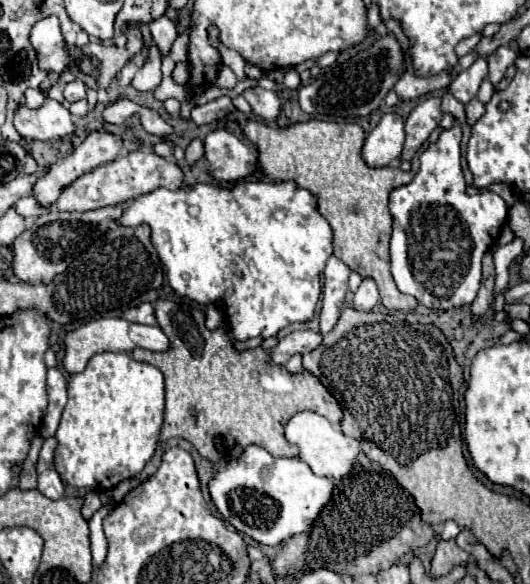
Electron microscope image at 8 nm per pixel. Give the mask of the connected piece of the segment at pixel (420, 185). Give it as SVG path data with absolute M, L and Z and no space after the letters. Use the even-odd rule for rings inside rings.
M454 121L454 127L442 131L438 141L422 153L420 171L412 185L390 193L390 213L394 217L390 241L392 277L402 293L438 311L470 305L476 299L482 257L494 245L510 211L506 201L492 191L472 197L466 193L460 165L461 140L460 125ZM438 209L450 209L452 213L428 213Z

